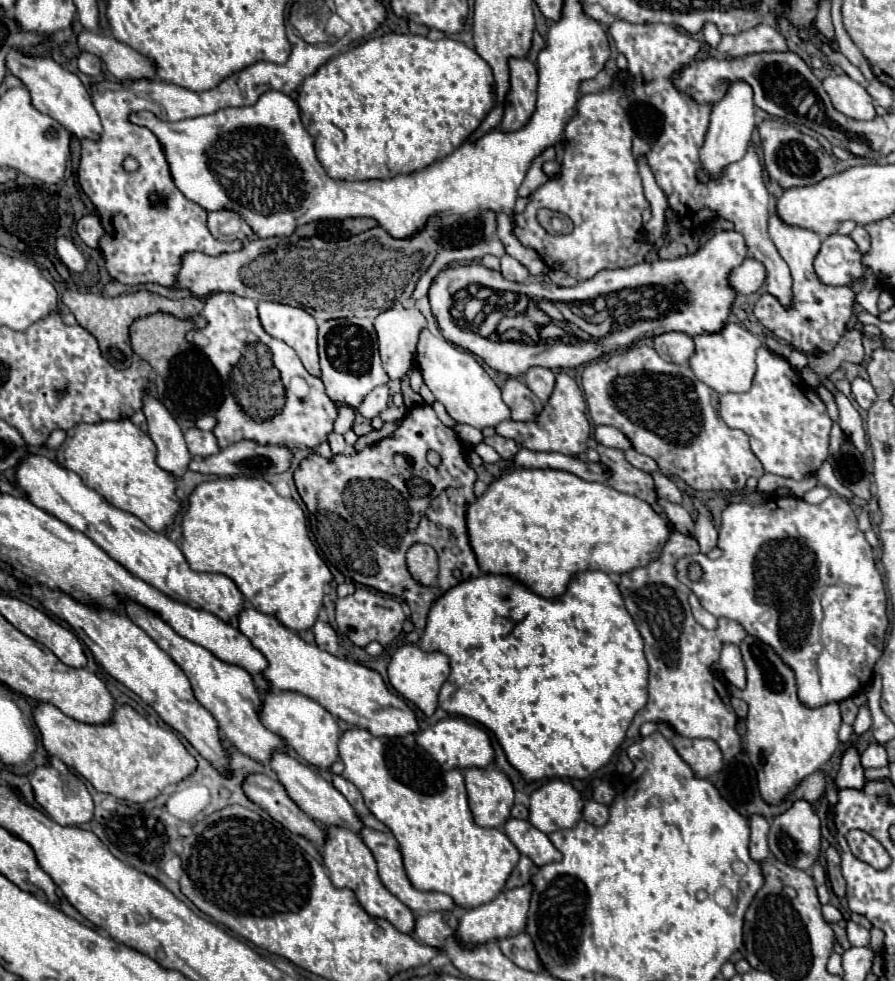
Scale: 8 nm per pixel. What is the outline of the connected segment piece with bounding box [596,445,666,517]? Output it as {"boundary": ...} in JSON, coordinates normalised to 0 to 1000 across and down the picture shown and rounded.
{"boundary":[[[668,454],[666,460],[670,464],[670,472],[675,472],[682,478],[682,486],[679,486],[682,496],[686,496],[688,501],[715,507],[717,511],[726,513],[735,525],[744,527],[742,519],[735,515],[735,505],[731,501],[731,490],[726,482],[720,482],[706,476],[693,458]]]}

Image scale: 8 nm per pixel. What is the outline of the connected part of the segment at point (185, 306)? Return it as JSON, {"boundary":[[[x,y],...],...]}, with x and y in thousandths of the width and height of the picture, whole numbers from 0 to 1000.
{"boundary":[[[74,297],[69,301],[72,311],[83,319],[85,327],[98,335],[112,352],[114,364],[127,374],[127,376],[143,376],[147,372],[147,356],[145,356],[145,346],[143,346],[143,333],[147,331],[150,325],[163,323],[168,319],[190,319],[201,325],[212,325],[226,319],[228,307],[223,303],[206,303],[206,305],[188,305],[174,299],[156,297],[150,301],[134,301],[134,303],[116,303],[116,301],[105,301],[105,299],[87,299],[87,297]]]}

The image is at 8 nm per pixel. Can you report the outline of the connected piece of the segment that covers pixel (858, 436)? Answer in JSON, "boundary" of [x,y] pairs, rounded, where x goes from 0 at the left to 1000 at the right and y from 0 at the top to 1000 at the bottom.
{"boundary":[[[939,399],[934,401],[934,413],[939,417],[939,429],[936,429],[939,437],[943,439],[943,443],[947,445],[947,450],[952,454],[956,454],[956,458],[961,462],[965,462],[965,458],[968,458],[968,441],[965,441],[965,431],[963,431],[963,425],[961,425],[959,417]]]}

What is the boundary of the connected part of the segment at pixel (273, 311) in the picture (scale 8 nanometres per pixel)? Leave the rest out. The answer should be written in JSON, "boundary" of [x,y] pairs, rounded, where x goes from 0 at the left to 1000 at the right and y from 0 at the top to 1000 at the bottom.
{"boundary":[[[302,307],[288,309],[288,321],[297,339],[331,356],[340,374],[349,382],[358,382],[353,358],[353,327],[349,321],[344,321],[335,313]]]}

